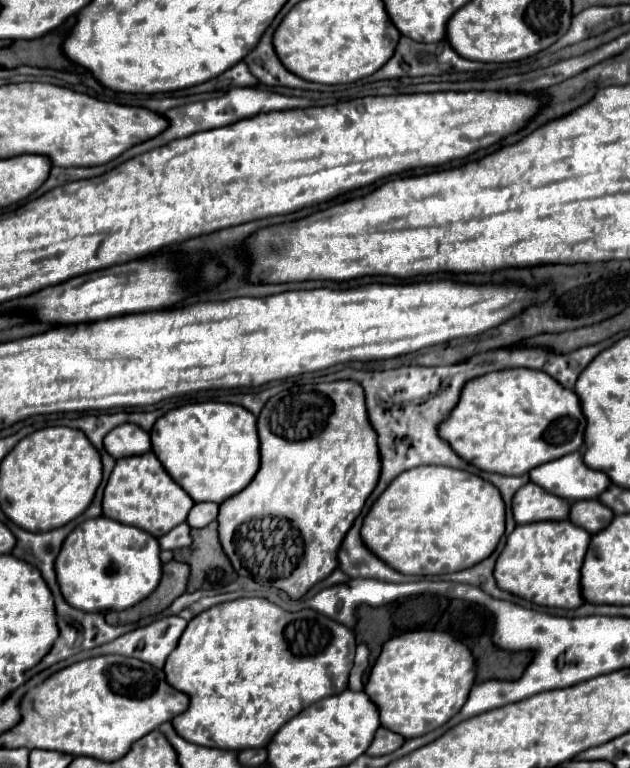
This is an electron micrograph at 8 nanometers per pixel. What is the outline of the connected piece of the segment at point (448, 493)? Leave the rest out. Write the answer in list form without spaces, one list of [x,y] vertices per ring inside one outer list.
[[[415,467],[383,491],[363,519],[361,539],[375,557],[405,575],[447,575],[487,559],[505,533],[501,493],[485,479],[451,467]]]

